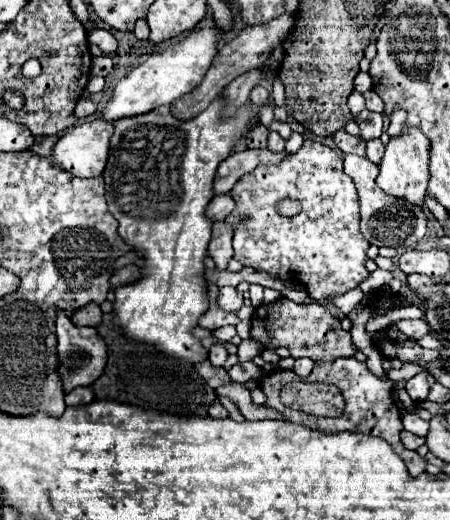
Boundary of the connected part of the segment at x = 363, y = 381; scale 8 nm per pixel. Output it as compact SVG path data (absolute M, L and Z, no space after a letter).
M337 358L335 362L331 364L325 364L325 366L315 366L313 368L313 374L309 376L311 382L329 382L329 384L335 384L337 388L341 388L343 392L343 398L345 398L345 412L341 418L315 418L315 416L307 416L305 412L299 412L299 410L291 410L287 408L281 400L279 400L279 392L283 388L283 384L291 382L291 380L299 380L299 376L291 370L273 370L269 372L263 380L261 380L261 390L265 392L267 396L267 406L269 408L275 408L279 410L289 422L299 422L303 426L319 426L319 430L323 432L343 432L343 430L349 430L349 432L361 432L361 434L371 434L371 436L379 436L383 438L385 442L391 444L391 448L395 450L395 454L399 454L409 470L409 474L413 478L417 478L419 474L425 472L425 458L421 458L417 452L411 452L407 450L401 440L399 440L399 434L403 430L403 424L401 424L401 412L399 412L399 406L395 404L393 396L391 396L391 390L395 388L395 382L389 380L389 378L377 378L375 374L369 372L367 364L361 364L357 362L355 358Z

